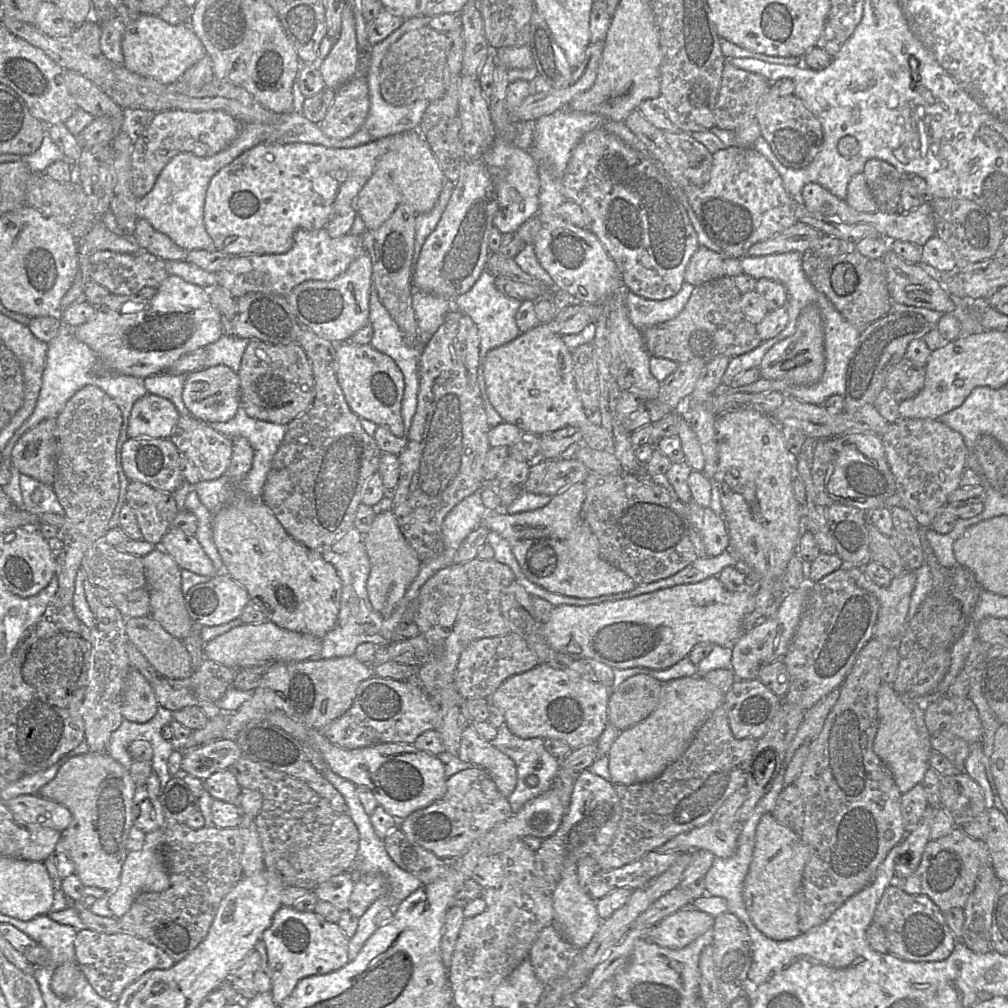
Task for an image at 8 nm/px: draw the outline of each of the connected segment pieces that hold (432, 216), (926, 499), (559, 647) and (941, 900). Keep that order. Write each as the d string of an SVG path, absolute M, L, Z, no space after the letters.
M446 180L434 208L428 213L419 214L416 218L414 255L411 265L411 278L413 278L413 274L420 256L422 246L427 237L436 228L439 220L441 219L441 216L451 197L454 185L454 182Z
M898 418L889 423L888 430L880 437L887 463L895 478L896 493L902 499L903 507L911 512L920 526L930 528L939 509L947 504L948 495L961 487L968 455L962 435L939 419Z
M718 576L703 581L681 584L641 594L633 598L605 601L594 605L560 605L553 608L550 618L542 625L542 634L552 649L572 658L590 658L612 668L626 669L646 667L665 670L702 643L732 647L743 634L743 620L755 604L755 587L750 586L748 578L743 589L730 591L724 587Z
M955 827L949 834L929 840L917 870L905 880L900 880L901 887L910 895L928 896L942 912L954 907L964 909L980 869L987 865L991 865L991 856L986 843L969 837L961 828Z

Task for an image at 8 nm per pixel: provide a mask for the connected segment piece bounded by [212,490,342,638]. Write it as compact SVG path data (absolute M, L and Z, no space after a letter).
M240 490L238 493L236 499L234 499L232 503L221 508L218 512L214 513L212 519L213 539L225 565L225 572L246 589L250 596L251 603L266 615L266 619L272 621L281 628L323 638L331 629L333 629L338 620L342 583L336 569L331 563L323 559L321 553L313 551L293 539L278 521L273 511L262 499L251 498Z

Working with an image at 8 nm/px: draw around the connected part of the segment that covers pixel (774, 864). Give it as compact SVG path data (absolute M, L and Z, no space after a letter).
M772 813L761 817L756 828L752 862L744 880L743 899L753 924L766 937L783 941L801 934L798 923L799 893L809 857L809 847L796 833L780 825Z

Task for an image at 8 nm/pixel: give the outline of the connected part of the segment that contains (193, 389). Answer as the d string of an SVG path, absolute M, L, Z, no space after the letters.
M216 365L188 373L185 375L182 399L193 417L207 423L229 421L241 405L238 372L225 365Z

